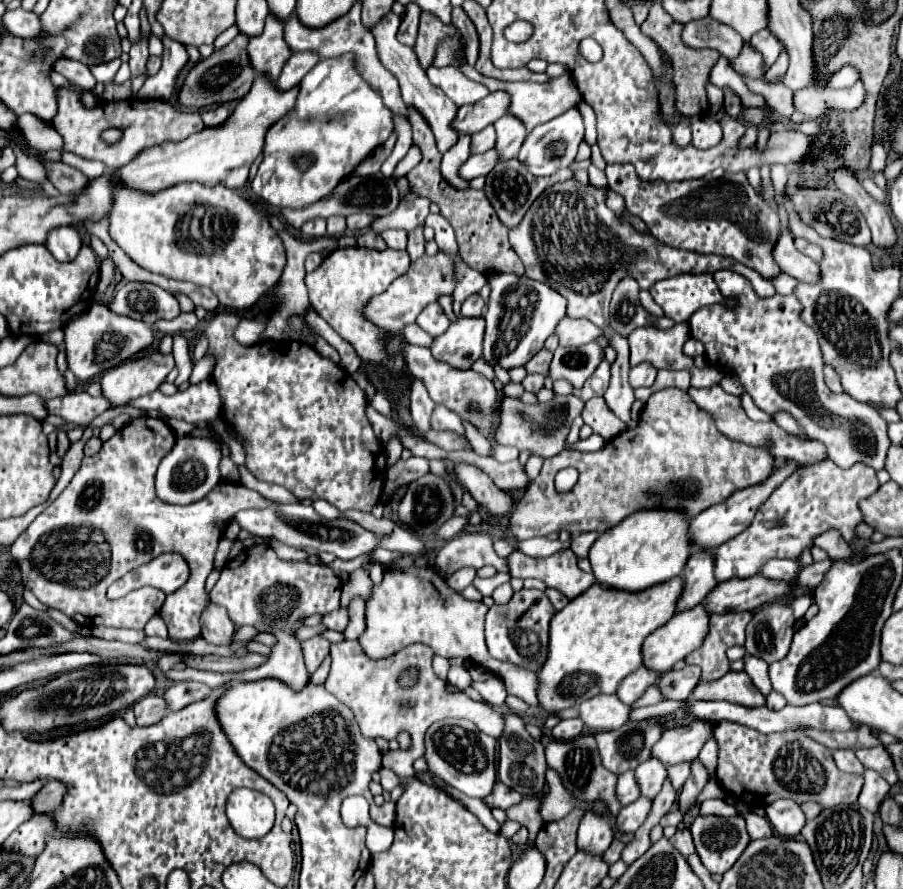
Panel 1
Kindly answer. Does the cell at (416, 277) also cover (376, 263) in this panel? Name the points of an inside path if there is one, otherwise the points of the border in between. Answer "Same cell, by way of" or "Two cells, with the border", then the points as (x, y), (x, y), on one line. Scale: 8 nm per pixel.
Two cells, with the border (389, 332), (369, 322), (362, 315), (362, 309), (372, 297), (387, 291), (387, 288), (397, 278), (406, 274), (409, 271), (411, 261)

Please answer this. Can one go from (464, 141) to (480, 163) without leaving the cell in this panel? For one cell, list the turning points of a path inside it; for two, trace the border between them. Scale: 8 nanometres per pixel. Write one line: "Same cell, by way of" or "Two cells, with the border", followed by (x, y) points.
Two cells, with the border (468, 181), (460, 177), (459, 170), (460, 167), (463, 166), (463, 164), (467, 162), (467, 160), (472, 155)

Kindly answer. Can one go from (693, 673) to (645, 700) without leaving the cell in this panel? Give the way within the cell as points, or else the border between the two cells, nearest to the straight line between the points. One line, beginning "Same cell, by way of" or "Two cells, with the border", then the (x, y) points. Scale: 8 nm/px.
Two cells, with the border (657, 684), (660, 693), (663, 693), (664, 697), (667, 697), (668, 699)

